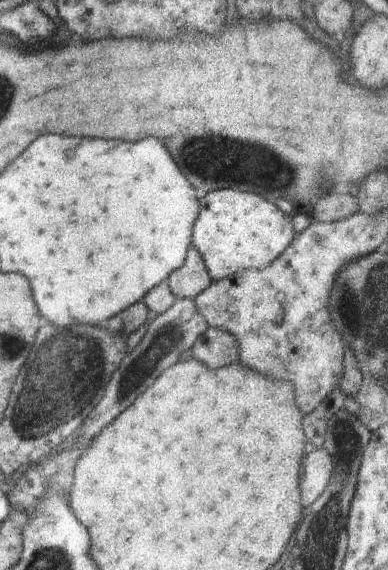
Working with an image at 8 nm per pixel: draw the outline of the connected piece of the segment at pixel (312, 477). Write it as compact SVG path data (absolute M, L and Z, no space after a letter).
M323 446L312 450L306 454L306 465L303 469L304 472L298 480L298 490L300 490L300 504L305 510L332 480L334 462L330 458L330 452Z

